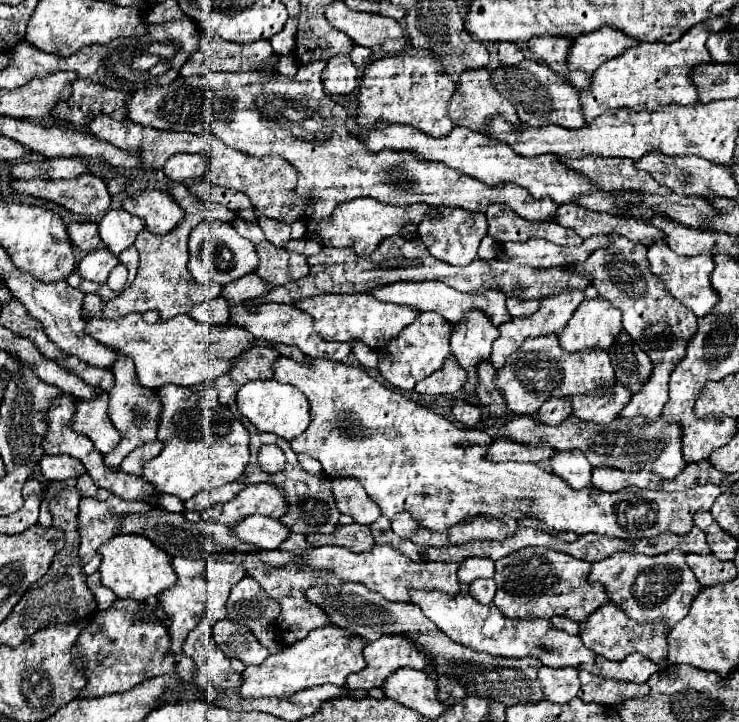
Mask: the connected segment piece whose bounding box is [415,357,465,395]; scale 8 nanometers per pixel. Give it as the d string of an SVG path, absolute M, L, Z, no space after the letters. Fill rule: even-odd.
M449 357L449 361L445 361L445 365L439 371L435 371L429 377L425 377L423 381L419 381L415 385L415 391L429 393L429 395L443 395L443 393L459 391L463 383L465 383L465 369L461 369L461 365L457 365L455 357Z

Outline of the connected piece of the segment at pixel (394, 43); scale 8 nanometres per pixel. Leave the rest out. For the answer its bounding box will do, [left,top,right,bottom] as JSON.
[325,1,407,52]

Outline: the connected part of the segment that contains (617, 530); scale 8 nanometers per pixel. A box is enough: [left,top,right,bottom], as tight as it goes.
[273,357,721,539]

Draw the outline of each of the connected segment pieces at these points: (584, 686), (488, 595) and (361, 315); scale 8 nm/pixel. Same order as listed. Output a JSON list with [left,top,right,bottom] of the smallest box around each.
[[579,671,649,705],[469,579,495,605],[295,293,417,349]]

